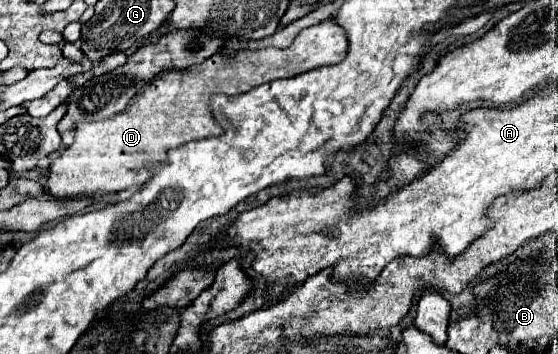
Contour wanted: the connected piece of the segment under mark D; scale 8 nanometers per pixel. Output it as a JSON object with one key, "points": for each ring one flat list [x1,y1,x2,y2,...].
{"points":[[327,19,303,29,287,49,267,47,257,51,215,53,187,69,163,71,133,97,123,113,107,121,83,121,77,125,73,145,63,149,49,165,47,191,57,199,79,199,93,197,95,193,119,193,141,187,149,179,149,171,143,167,145,161,163,161,163,155,173,147,221,133,209,111,211,95,241,95,259,83,295,77,321,65,335,65,345,59,345,53,345,31,333,19]]}

